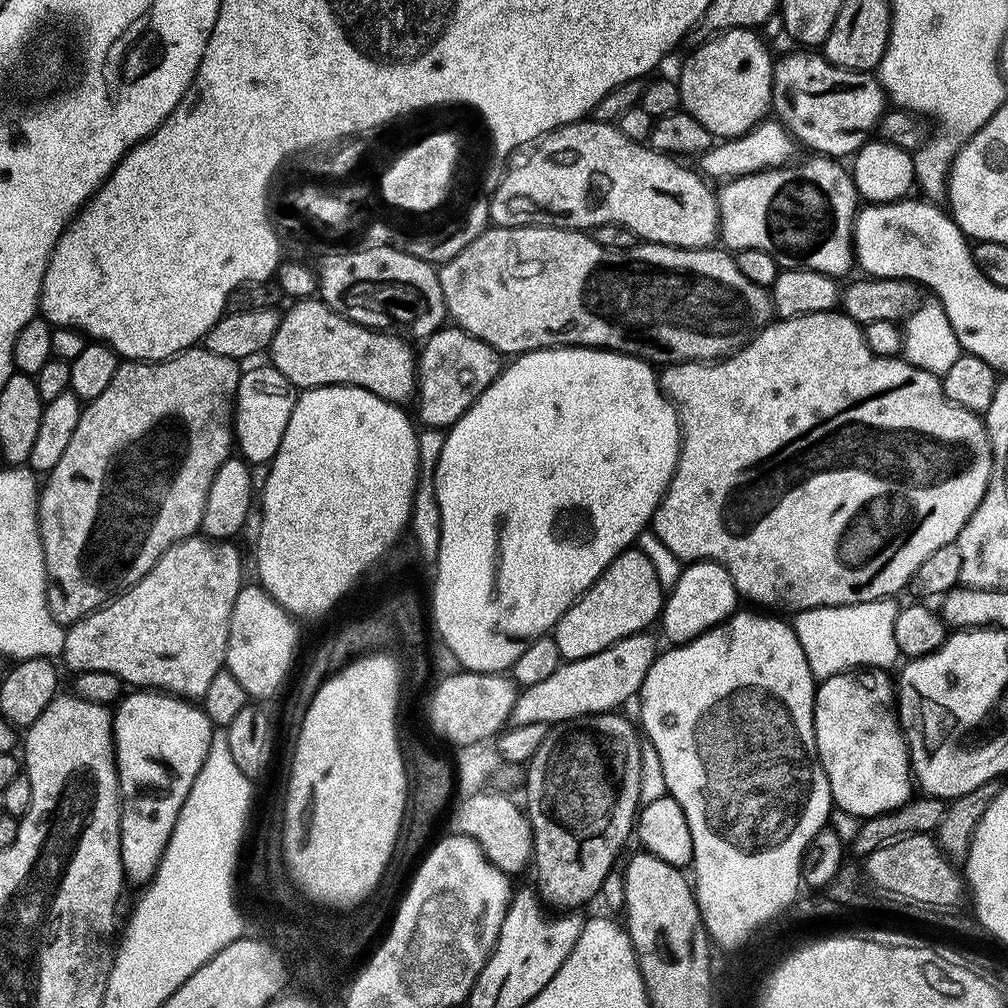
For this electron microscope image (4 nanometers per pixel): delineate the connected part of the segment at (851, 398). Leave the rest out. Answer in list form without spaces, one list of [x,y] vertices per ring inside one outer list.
[[[833,310],[831,312],[819,312],[818,314],[802,314],[801,316],[785,316],[773,319],[771,324],[760,329],[751,340],[745,343],[744,347],[737,348],[730,356],[725,356],[723,360],[713,360],[705,362],[703,360],[686,360],[683,362],[672,362],[667,365],[665,372],[659,373],[658,379],[660,387],[664,389],[664,395],[672,401],[672,407],[676,409],[676,417],[680,419],[680,457],[676,463],[676,469],[672,475],[672,480],[668,488],[664,491],[664,497],[660,500],[660,505],[656,508],[656,513],[652,516],[650,532],[660,539],[660,544],[672,556],[684,560],[680,562],[695,562],[697,560],[715,560],[730,574],[734,582],[737,593],[748,600],[753,600],[756,604],[765,604],[768,608],[781,608],[784,612],[795,614],[805,612],[811,608],[837,608],[838,606],[850,606],[851,604],[861,604],[862,602],[874,602],[875,600],[887,600],[895,597],[895,592],[900,592],[911,585],[914,578],[914,570],[934,554],[934,550],[947,544],[954,544],[960,536],[962,526],[974,514],[974,510],[982,502],[982,498],[988,489],[990,474],[992,473],[992,447],[988,430],[984,427],[984,421],[977,413],[957,408],[952,404],[944,393],[944,386],[941,377],[934,372],[927,372],[918,366],[909,364],[903,358],[893,358],[890,356],[879,356],[872,353],[865,336],[865,329],[853,320],[844,315],[843,311]]]

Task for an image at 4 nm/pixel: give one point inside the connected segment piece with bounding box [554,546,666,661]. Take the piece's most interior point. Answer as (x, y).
(627, 598)

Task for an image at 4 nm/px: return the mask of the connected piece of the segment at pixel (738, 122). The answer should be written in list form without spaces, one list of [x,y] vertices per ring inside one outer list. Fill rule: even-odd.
[[[750,28],[717,32],[691,49],[680,68],[680,103],[716,138],[731,138],[749,132],[769,115],[772,107],[774,56]]]

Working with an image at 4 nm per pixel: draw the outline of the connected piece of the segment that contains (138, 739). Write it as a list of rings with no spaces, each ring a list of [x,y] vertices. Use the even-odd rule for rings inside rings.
[[[132,690],[129,693],[129,696],[112,712],[112,739],[116,745],[116,773],[120,779],[120,853],[122,854],[125,877],[131,883],[133,880],[134,883],[140,884],[139,886],[144,886],[156,873],[156,867],[160,865],[160,859],[164,857],[168,840],[178,822],[178,814],[186,802],[186,794],[190,794],[190,786],[194,786],[194,778],[198,778],[198,770],[202,770],[202,766],[206,762],[206,754],[212,749],[214,725],[204,713],[203,707],[197,706],[187,699],[155,690]]]

